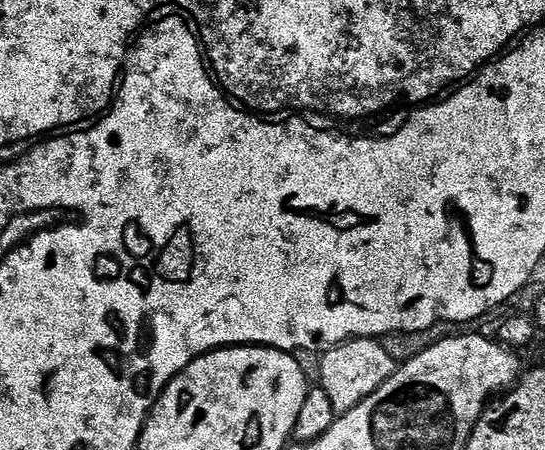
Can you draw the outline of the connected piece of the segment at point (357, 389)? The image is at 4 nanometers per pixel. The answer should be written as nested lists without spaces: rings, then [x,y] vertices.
[[[355,338],[327,348],[321,355],[319,385],[331,399],[335,415],[342,415],[355,408],[364,398],[374,393],[383,382],[397,371],[397,361],[384,350],[382,340],[378,338]]]

